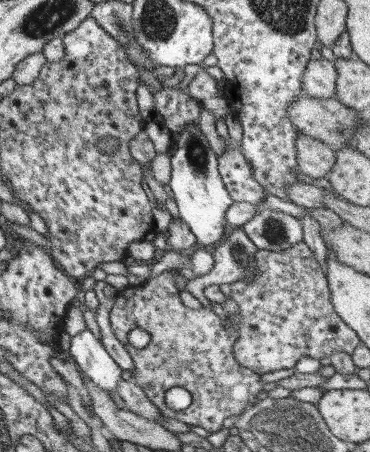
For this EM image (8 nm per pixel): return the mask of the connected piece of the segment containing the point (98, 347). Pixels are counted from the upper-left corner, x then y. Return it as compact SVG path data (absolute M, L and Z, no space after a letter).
M90 330L71 336L67 352L80 372L94 382L94 386L108 394L117 393L122 370L112 361L101 342L92 336Z

